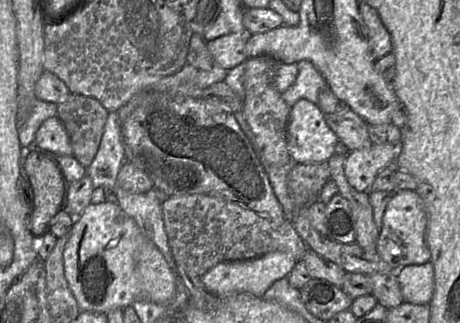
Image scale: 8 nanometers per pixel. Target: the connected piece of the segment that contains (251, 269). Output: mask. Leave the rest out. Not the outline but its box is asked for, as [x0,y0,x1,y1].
[201,251,296,298]

